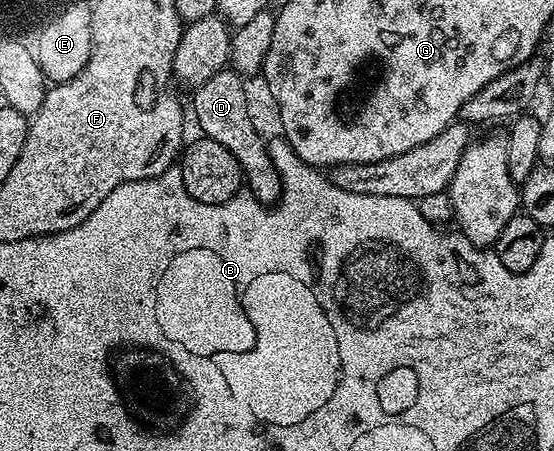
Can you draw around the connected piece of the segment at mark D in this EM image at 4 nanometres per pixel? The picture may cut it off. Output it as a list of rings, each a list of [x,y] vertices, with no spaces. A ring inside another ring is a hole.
[[[231,66],[223,68],[213,78],[194,89],[195,120],[206,139],[221,142],[233,158],[243,168],[246,187],[250,195],[261,204],[268,206],[278,205],[283,195],[283,177],[280,176],[276,161],[271,161],[267,153],[268,141],[257,134],[253,123],[249,120],[249,110],[246,109],[246,96],[243,89],[244,77],[239,75]]]

